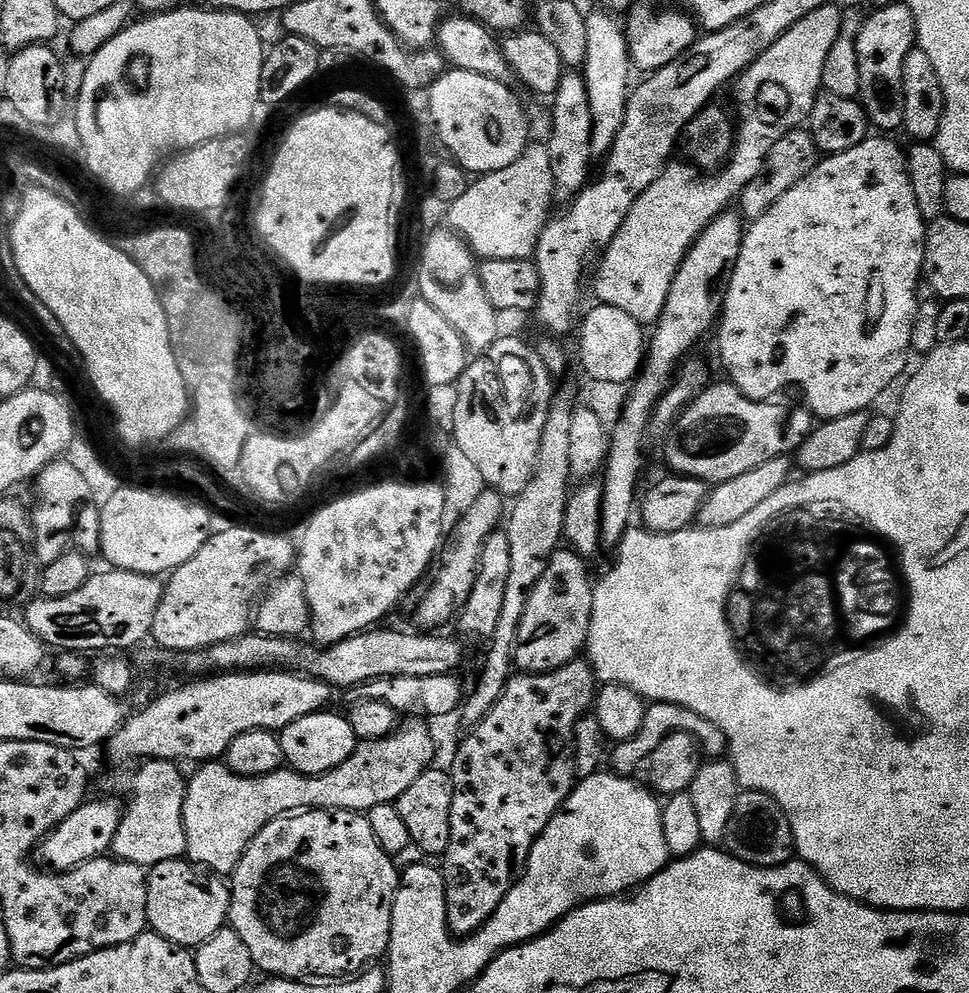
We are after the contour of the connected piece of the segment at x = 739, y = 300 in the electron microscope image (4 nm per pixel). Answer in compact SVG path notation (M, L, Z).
M872 134L858 146L845 152L825 155L794 190L782 194L762 218L747 225L738 262L728 280L728 292L724 295L724 307L718 321L720 332L720 360L728 371L727 379L736 385L746 398L768 402L791 384L800 384L808 395L807 407L821 421L842 418L846 414L871 409L871 404L899 378L905 375L904 367L912 352L912 331L916 321L916 305L924 271L924 238L926 222L918 210L918 198L914 198L914 186L908 173L908 157L905 149L895 144L895 139L884 134Z

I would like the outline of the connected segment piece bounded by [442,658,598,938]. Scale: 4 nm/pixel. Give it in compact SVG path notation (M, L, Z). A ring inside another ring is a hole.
M584 658L571 660L566 666L552 672L513 674L508 677L508 684L493 708L461 742L456 752L456 761L450 767L452 841L442 857L446 927L453 937L471 936L496 913L506 894L523 876L534 842L568 801L568 795L578 783L576 727L583 716L589 715L597 695L596 672Z

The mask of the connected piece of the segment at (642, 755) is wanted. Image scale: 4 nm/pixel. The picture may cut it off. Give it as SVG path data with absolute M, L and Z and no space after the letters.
M649 703L644 709L644 721L638 730L638 734L629 740L621 740L611 749L610 752L610 768L617 776L635 777L636 771L640 767L645 767L646 761L652 757L654 752L662 741L668 735L675 732L685 732L697 741L702 749L703 755L708 758L720 758L728 752L728 739L725 738L724 732L718 730L718 726L714 726L714 722L710 722L706 718L702 718L698 714L694 714L694 710L683 708L677 704L658 704Z

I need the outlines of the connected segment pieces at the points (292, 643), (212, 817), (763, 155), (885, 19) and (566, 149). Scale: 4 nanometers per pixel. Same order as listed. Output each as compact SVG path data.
M372 628L359 632L337 644L317 646L304 638L249 634L230 642L218 642L209 648L183 653L184 668L189 677L204 678L209 674L255 672L257 670L287 670L310 676L333 689L351 690L360 684L384 677L436 677L455 673L464 660L464 646L444 634L404 634L398 630Z
M412 718L401 728L382 740L366 740L357 747L354 755L342 766L324 772L321 776L307 777L304 784L284 784L283 771L271 772L265 776L239 776L229 770L224 762L204 762L187 781L188 793L184 799L184 829L188 839L187 859L197 866L203 866L216 874L231 874L236 871L244 851L252 839L272 820L285 814L295 814L305 810L335 810L338 812L358 812L361 814L380 810L383 804L395 805L396 799L431 767L436 744L429 728L423 721Z
M833 3L830 6L822 6L822 10L814 10L814 14L806 14L806 18L798 22L798 26L786 30L786 34L782 34L782 38L778 38L778 42L774 42L774 46L770 46L770 50L759 56L743 76L739 77L735 85L737 88L734 112L738 117L736 143L723 168L711 174L701 174L691 163L669 163L658 182L654 182L654 186L650 186L650 190L646 190L646 194L642 194L638 202L634 202L626 222L622 222L618 234L614 234L614 238L599 257L601 260L600 269L596 272L595 298L599 303L618 306L618 310L630 314L630 318L634 318L641 326L655 325L660 319L666 306L666 298L670 294L670 286L674 286L674 278L692 244L710 226L714 218L729 211L734 202L739 201L750 182L763 177L770 150L774 150L774 146L778 146L778 142L782 142L786 134L801 127L814 110L814 102L822 91L822 70L826 66L826 54L830 54L842 30L844 12L838 8Z
M897 2L894 6L876 8L873 16L869 15L864 21L862 30L856 39L858 46L858 74L860 75L860 95L865 108L868 110L868 118L873 129L884 134L896 134L904 127L904 67L906 58L917 47L916 19L908 9L907 3Z
M576 70L565 71L552 104L552 140L547 141L550 162L554 166L557 185L571 194L579 193L589 183L588 167L594 163L591 150L592 119L590 118L590 98L586 94L586 82Z

